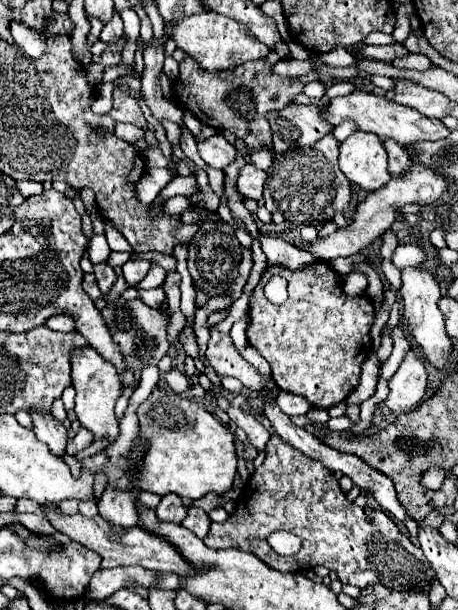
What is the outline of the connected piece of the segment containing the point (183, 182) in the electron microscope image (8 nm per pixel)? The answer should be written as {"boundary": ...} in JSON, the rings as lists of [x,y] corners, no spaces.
{"boundary":[[[190,175],[190,177],[174,177],[162,191],[160,191],[160,195],[156,197],[156,201],[154,201],[154,207],[152,209],[160,209],[160,205],[162,203],[166,203],[170,197],[174,197],[174,195],[186,195],[186,197],[190,197],[192,193],[196,193],[198,191],[198,183],[196,183],[196,179]]]}

